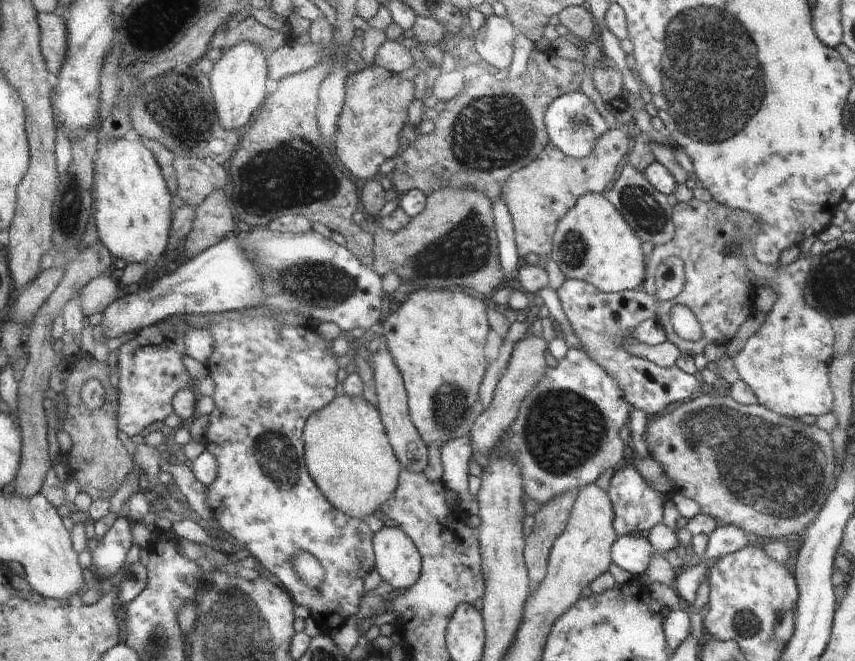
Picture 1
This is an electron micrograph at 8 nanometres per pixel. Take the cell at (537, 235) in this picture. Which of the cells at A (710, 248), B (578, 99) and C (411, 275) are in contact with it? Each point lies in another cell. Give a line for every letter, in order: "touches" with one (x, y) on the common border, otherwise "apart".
A: apart
B: touches (576, 157)
C: touches (497, 243)

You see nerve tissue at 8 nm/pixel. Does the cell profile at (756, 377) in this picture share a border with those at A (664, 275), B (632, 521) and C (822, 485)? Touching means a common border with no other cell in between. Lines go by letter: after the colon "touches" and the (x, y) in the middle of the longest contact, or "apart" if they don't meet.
A: apart
B: apart
C: touches (776, 411)

